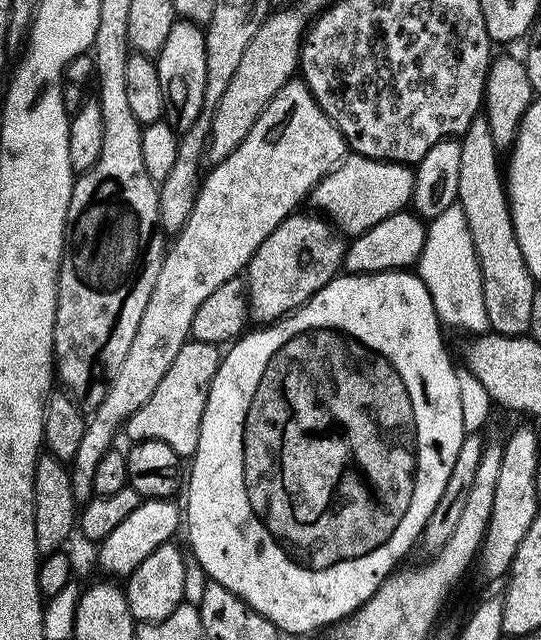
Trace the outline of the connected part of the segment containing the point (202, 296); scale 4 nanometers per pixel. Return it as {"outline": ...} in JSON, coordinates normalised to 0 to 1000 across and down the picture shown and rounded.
{"outline":[[[542,122],[499,153],[499,159],[477,178],[470,197],[440,230],[416,250],[401,252],[392,270],[375,277],[362,302],[362,314],[351,328],[351,341],[331,363],[323,364],[320,378],[303,395],[303,408],[292,422],[292,441],[285,441],[285,453],[277,453],[277,472],[270,472],[270,486],[262,489],[262,503],[255,503],[255,516],[248,520],[248,534],[240,534],[240,547],[233,547],[233,559],[226,559],[226,572],[218,572],[218,584],[203,597],[196,609],[196,622],[189,622],[189,634],[161,652],[159,678],[152,678],[152,692],[144,695],[144,709],[129,720],[137,778],[142,784],[161,784],[174,770],[174,733],[189,722],[189,709],[209,705],[216,675],[229,667],[229,658],[248,648],[253,641],[285,616],[292,597],[314,578],[329,547],[346,538],[355,523],[359,489],[410,441],[438,436],[457,420],[462,403],[484,378],[521,347],[556,323],[555,319],[571,311],[577,294],[604,269],[627,263],[638,244],[645,242],[643,223],[625,197],[588,166],[580,147],[560,123]]]}

